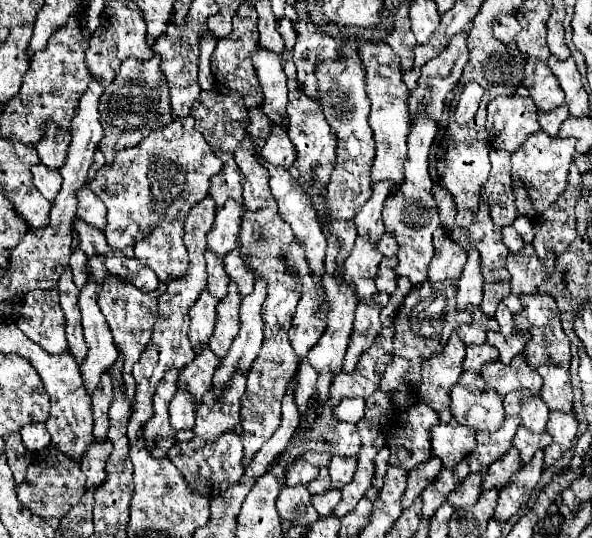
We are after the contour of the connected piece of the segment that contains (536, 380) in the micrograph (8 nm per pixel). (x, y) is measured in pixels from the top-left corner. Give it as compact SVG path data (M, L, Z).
M523 353L514 357L509 365L503 365L501 361L489 361L481 369L483 379L497 389L499 395L507 395L517 389L531 389L533 393L541 391L543 379L537 371L533 371L527 361L523 361Z

